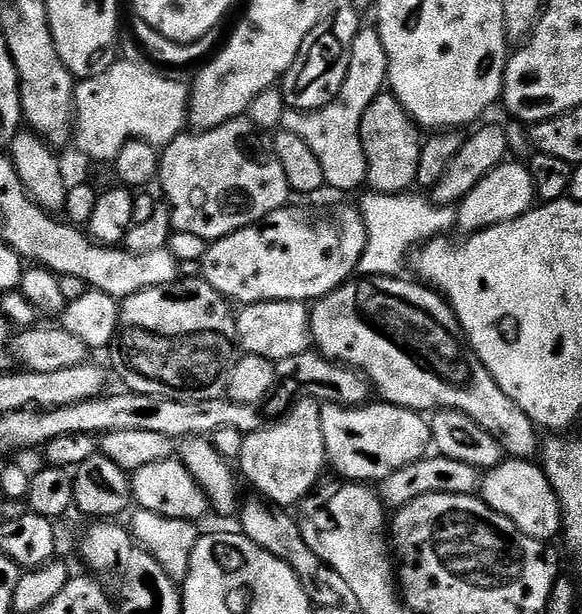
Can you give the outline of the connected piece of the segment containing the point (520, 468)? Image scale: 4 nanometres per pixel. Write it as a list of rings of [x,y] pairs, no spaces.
[[[504,459],[501,463],[494,466],[493,469],[485,470],[480,486],[480,499],[488,507],[492,507],[492,511],[496,511],[500,515],[507,517],[512,523],[516,523],[516,527],[520,531],[524,531],[524,535],[528,535],[537,541],[547,543],[553,542],[554,536],[563,532],[562,528],[562,508],[558,502],[556,491],[552,487],[552,483],[546,477],[546,471],[541,464],[534,461],[516,461],[513,459]]]

